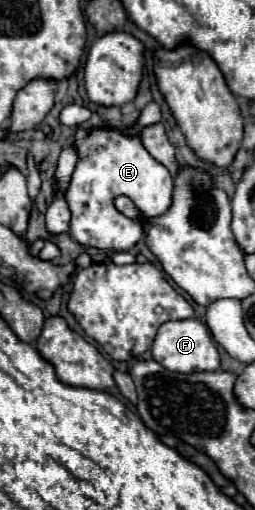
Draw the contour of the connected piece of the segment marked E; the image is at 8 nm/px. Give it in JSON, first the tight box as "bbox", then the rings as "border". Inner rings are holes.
{"bbox":[65,128,173,250],"border":[[[79,128],[73,136],[73,146],[79,158],[65,192],[65,202],[71,210],[71,238],[85,248],[131,250],[143,238],[141,220],[167,212],[173,200],[173,176],[161,162],[153,160],[139,136],[125,134],[117,128]],[[121,194],[133,200],[141,212],[139,218],[127,218],[117,212],[113,200]]]}

